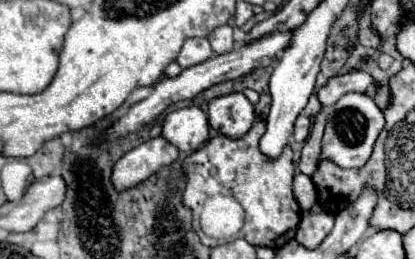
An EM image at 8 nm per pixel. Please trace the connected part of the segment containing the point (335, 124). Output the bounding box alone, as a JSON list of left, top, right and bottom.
[320,93,384,167]

